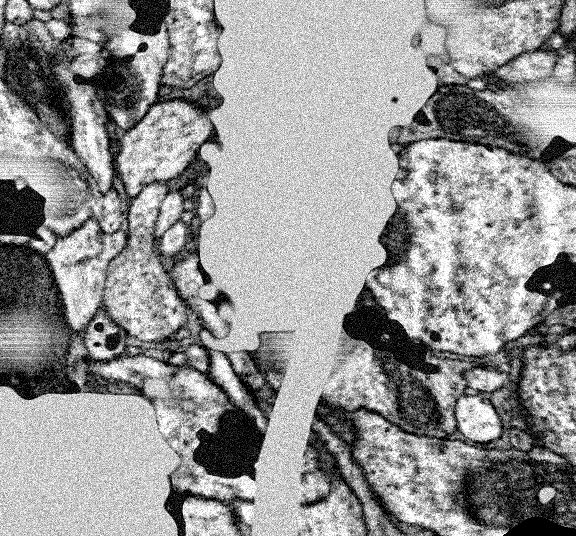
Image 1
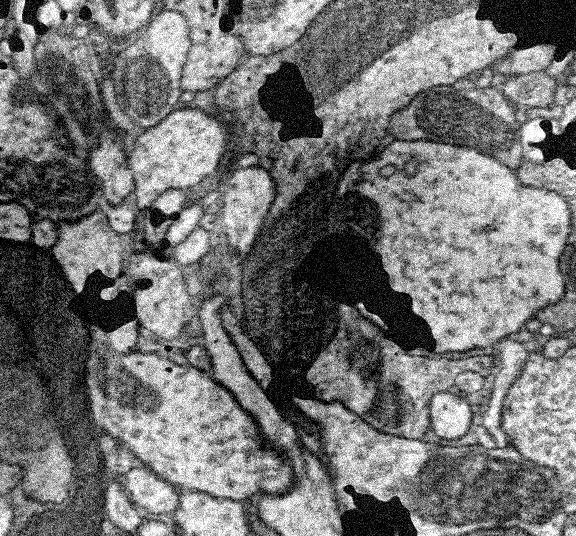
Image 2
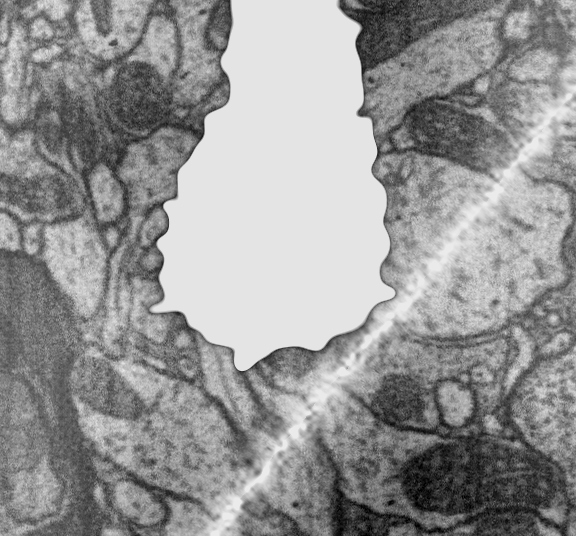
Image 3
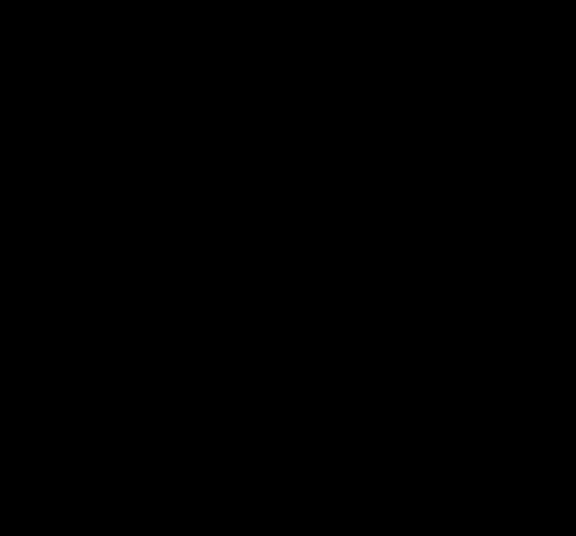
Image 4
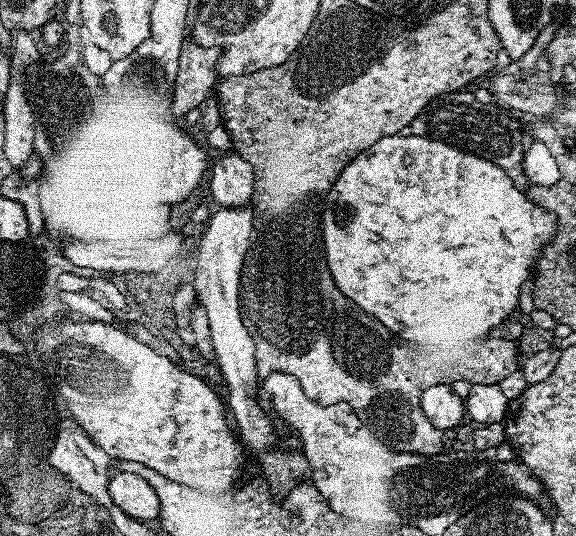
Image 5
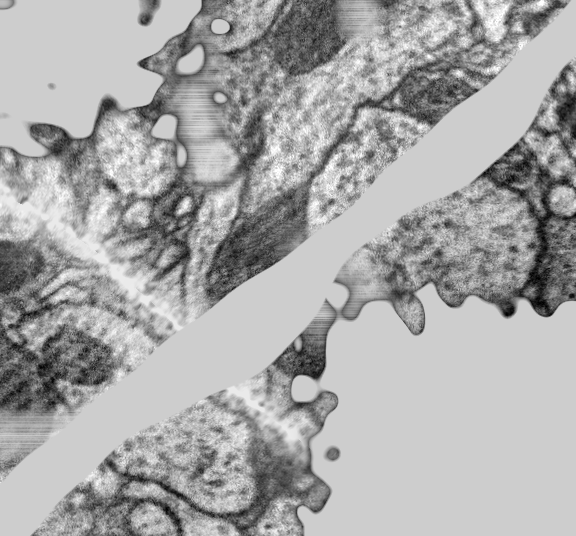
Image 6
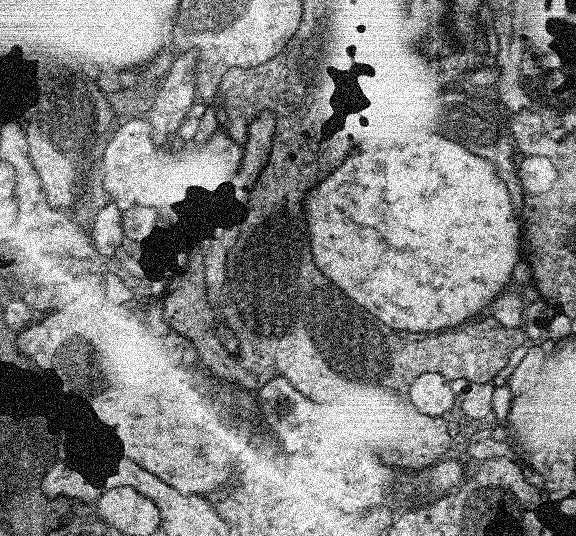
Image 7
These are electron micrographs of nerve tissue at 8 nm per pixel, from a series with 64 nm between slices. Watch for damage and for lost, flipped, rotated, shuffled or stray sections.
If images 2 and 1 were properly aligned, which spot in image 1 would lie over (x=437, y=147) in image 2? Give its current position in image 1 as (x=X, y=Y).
(x=462, y=149)

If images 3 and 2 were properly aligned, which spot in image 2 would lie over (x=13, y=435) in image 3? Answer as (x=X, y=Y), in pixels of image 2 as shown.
(x=21, y=424)

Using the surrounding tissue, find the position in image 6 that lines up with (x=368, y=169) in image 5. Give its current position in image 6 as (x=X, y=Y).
(x=349, y=151)

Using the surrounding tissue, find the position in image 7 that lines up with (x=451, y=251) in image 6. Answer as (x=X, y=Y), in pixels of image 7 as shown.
(x=434, y=229)

